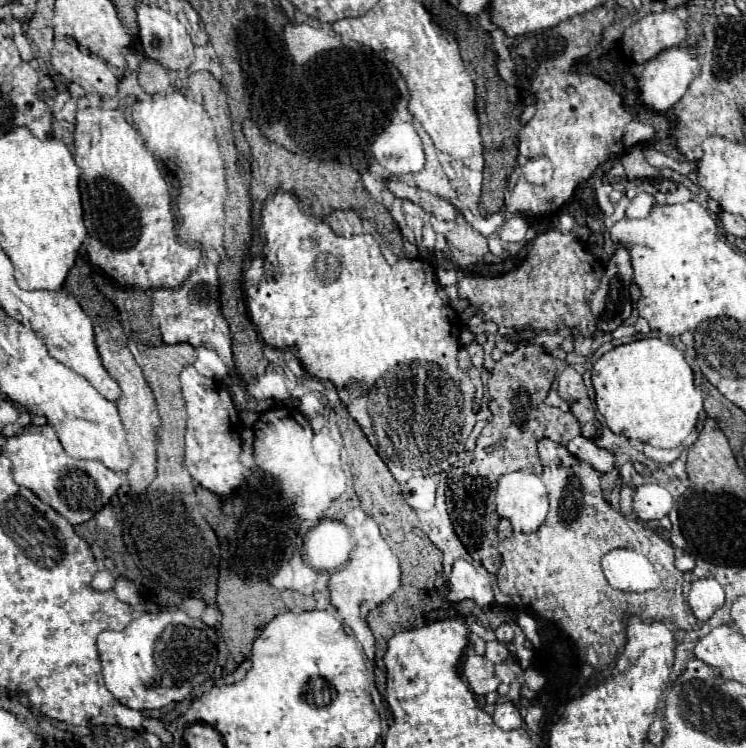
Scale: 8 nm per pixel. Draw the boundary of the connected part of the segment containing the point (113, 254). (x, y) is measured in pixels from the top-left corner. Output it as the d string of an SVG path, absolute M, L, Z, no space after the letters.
M100 107L80 109L76 115L76 131L74 131L74 161L82 169L80 193L84 207L84 223L88 229L88 257L92 265L100 267L106 275L110 275L116 283L134 289L156 289L156 287L180 287L182 281L190 275L192 269L200 263L200 249L186 245L174 233L174 217L172 217L172 199L168 191L168 183L164 181L162 171L154 155L146 149L140 133L130 125L122 111L108 111Z

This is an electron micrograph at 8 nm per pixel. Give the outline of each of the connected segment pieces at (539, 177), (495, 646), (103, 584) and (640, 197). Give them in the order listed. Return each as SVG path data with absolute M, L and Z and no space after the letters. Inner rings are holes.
M538 157L538 159L528 159L522 167L522 177L528 181L528 183L534 183L534 185L544 185L550 181L552 177L552 163L544 157Z
M488 641L486 643L486 655L484 657L490 659L492 663L504 663L510 657L510 651L500 641Z
M100 571L100 573L96 573L96 577L92 579L92 587L96 589L96 591L108 591L108 589L112 589L114 587L114 577L112 577L112 573L110 571Z
M638 193L638 195L632 199L632 203L628 205L626 217L628 217L628 219L646 217L646 215L650 213L652 205L654 205L654 197L652 197L650 193Z

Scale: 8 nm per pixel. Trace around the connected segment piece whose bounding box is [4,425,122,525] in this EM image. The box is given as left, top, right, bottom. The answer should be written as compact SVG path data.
M26 425L18 435L6 439L4 453L12 461L16 483L34 491L72 525L92 519L122 485L122 473L104 467L100 461L78 461L66 455L52 425Z

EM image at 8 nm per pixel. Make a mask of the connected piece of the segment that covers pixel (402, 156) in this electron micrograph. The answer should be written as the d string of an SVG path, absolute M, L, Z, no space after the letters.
M394 121L371 143L371 156L392 175L424 169L424 151L412 123Z

